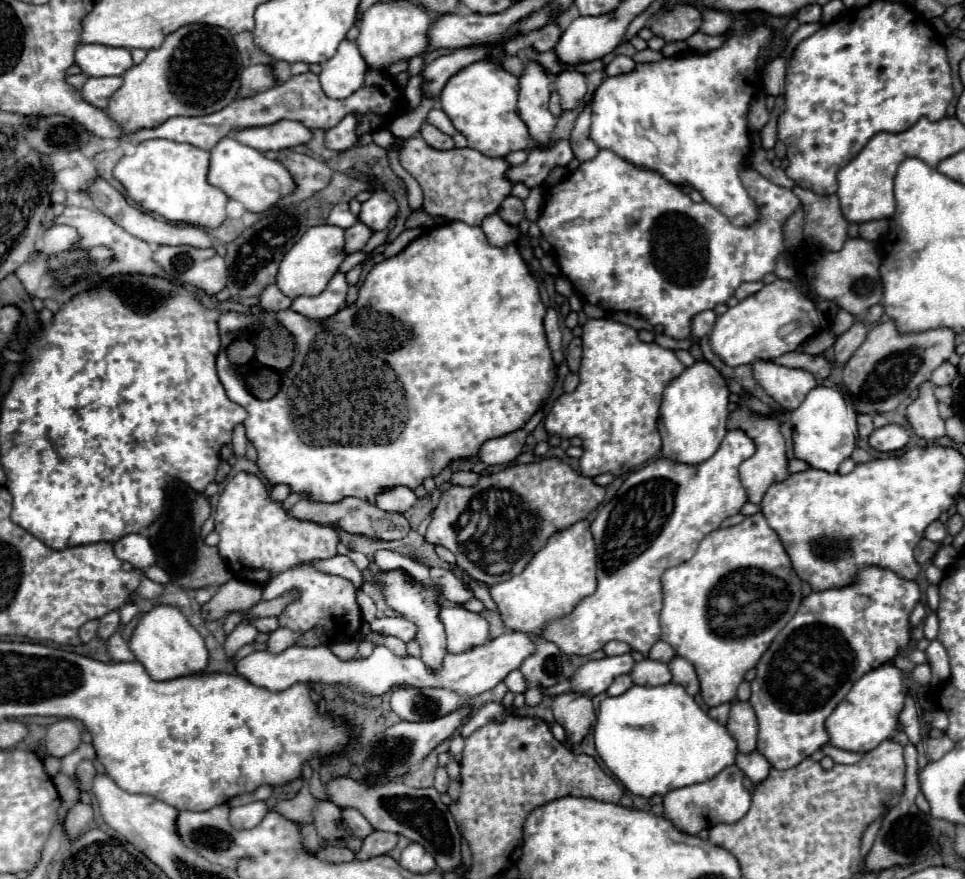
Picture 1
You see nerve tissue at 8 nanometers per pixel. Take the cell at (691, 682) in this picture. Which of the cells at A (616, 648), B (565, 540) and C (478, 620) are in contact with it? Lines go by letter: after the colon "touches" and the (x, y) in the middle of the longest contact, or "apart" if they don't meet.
A: apart
B: apart
C: apart

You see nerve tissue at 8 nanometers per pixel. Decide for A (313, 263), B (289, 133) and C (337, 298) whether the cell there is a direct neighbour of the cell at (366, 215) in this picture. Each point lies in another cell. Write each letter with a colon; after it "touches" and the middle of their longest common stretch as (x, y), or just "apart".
A: apart
B: apart
C: apart

